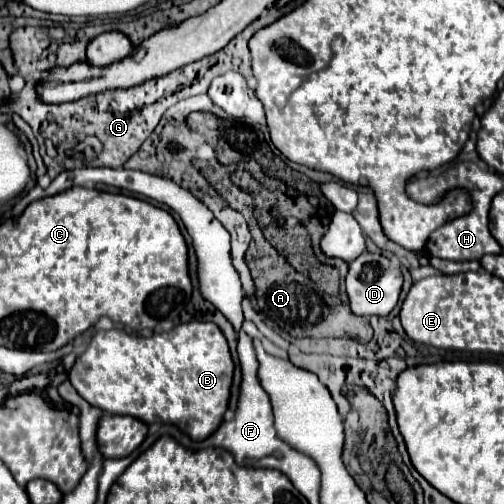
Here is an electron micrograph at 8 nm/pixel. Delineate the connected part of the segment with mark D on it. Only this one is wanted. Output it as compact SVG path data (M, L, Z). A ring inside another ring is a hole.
M364 252L356 260L350 262L346 276L346 292L348 300L352 302L352 312L360 316L388 316L390 310L396 306L400 290L402 290L402 272L400 268L394 268L388 258L380 254L368 254Z

